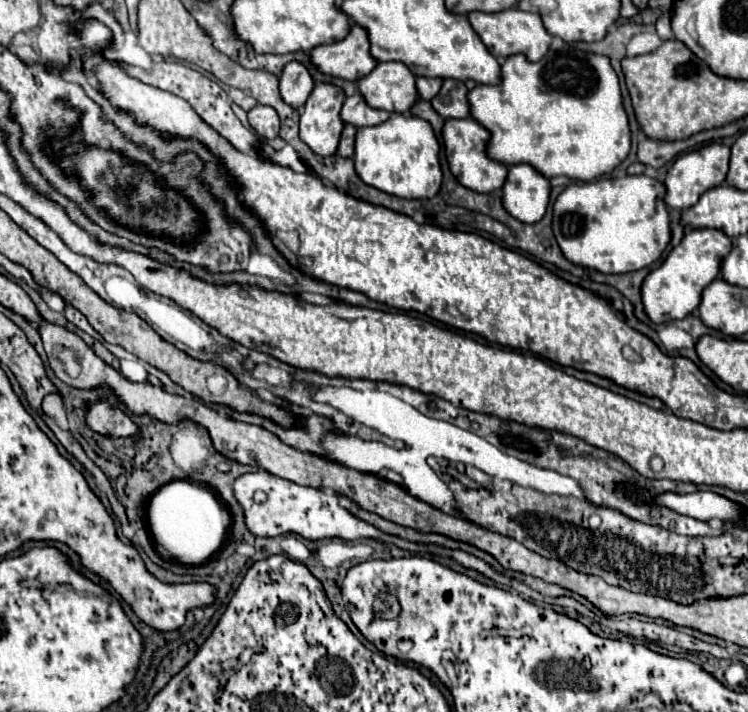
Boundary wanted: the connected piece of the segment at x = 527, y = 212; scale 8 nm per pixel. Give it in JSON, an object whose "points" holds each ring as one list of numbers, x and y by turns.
{"points":[[512,165,502,187,504,209,522,223,536,223,544,217,550,197,548,179,530,165]]}

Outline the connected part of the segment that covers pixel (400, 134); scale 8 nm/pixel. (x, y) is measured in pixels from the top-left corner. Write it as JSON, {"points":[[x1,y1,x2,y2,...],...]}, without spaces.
{"points":[[406,113,390,117,380,125,358,129,354,163,358,177,378,191,402,199,432,199,442,183,438,153,440,143,430,123]]}

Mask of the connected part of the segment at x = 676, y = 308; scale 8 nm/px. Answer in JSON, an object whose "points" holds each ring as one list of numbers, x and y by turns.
{"points":[[688,229,678,247,674,247,660,267,652,269,642,281,642,303,652,323,684,319,700,305,700,295,708,283,720,275,720,261,730,253,732,239,716,229]]}

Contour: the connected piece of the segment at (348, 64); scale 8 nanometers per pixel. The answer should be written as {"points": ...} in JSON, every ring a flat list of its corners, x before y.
{"points":[[352,23,350,33,342,41,314,47,310,63,322,73,346,81,358,81,376,67,376,59,370,55,368,33,356,23]]}

